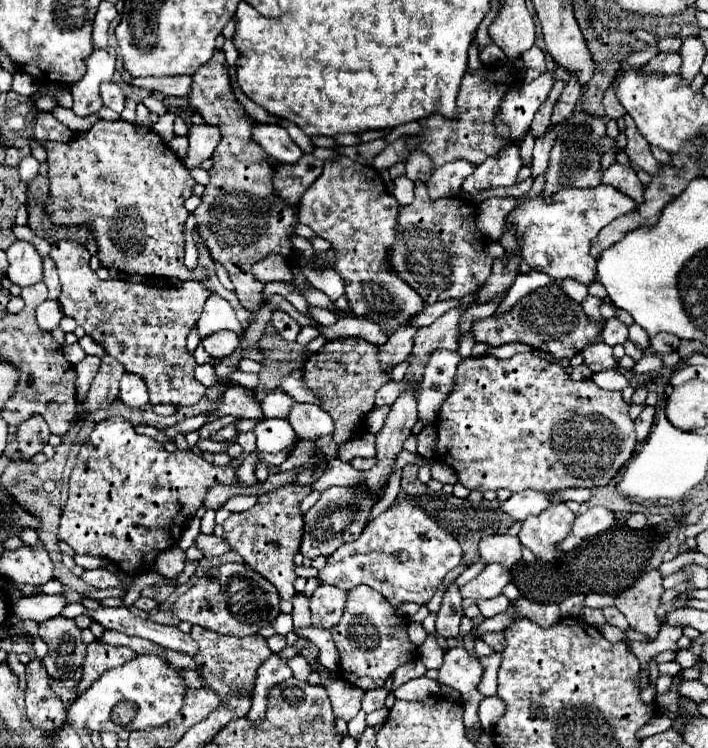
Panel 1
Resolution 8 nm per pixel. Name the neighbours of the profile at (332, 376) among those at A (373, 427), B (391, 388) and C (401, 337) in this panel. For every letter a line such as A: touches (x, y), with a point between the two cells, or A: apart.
A: touches (365, 418)
B: touches (377, 390)
C: touches (379, 359)

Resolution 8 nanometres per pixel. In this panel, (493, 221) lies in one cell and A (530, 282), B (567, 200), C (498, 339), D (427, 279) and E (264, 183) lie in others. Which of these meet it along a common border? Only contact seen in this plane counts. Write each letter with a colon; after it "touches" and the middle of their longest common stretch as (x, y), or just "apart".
A: apart
B: touches (509, 212)
C: apart
D: touches (477, 226)
E: apart

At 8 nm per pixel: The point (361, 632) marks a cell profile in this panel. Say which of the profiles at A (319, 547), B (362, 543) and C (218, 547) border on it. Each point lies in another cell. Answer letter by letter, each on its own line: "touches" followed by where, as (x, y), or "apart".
A: apart
B: touches (376, 592)
C: apart

